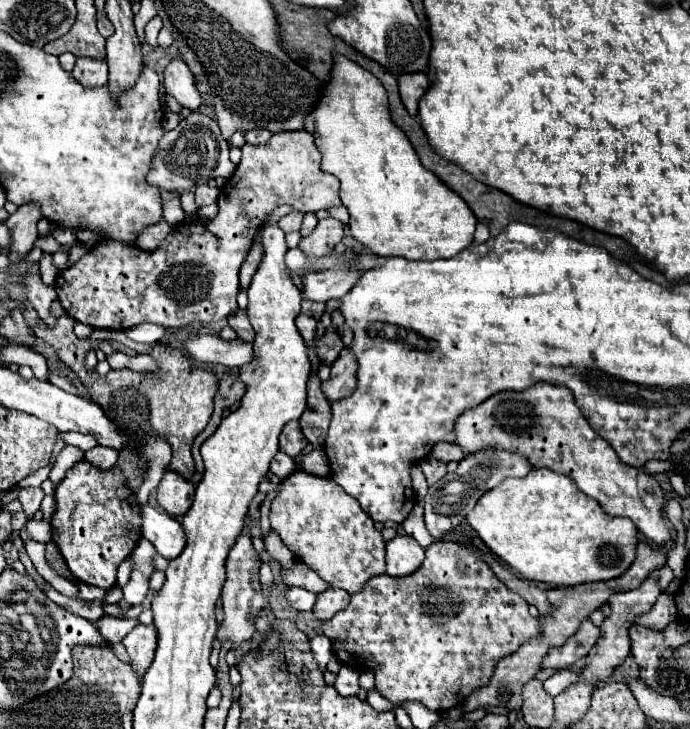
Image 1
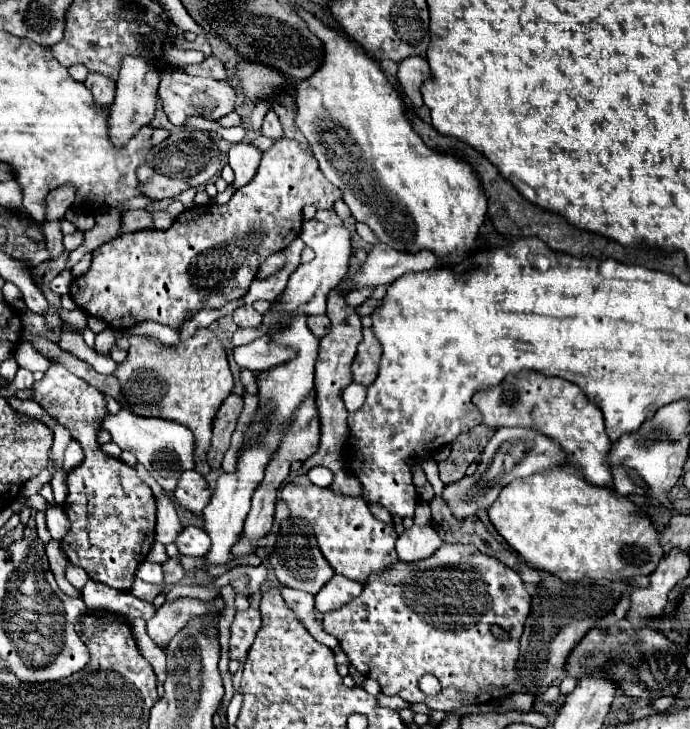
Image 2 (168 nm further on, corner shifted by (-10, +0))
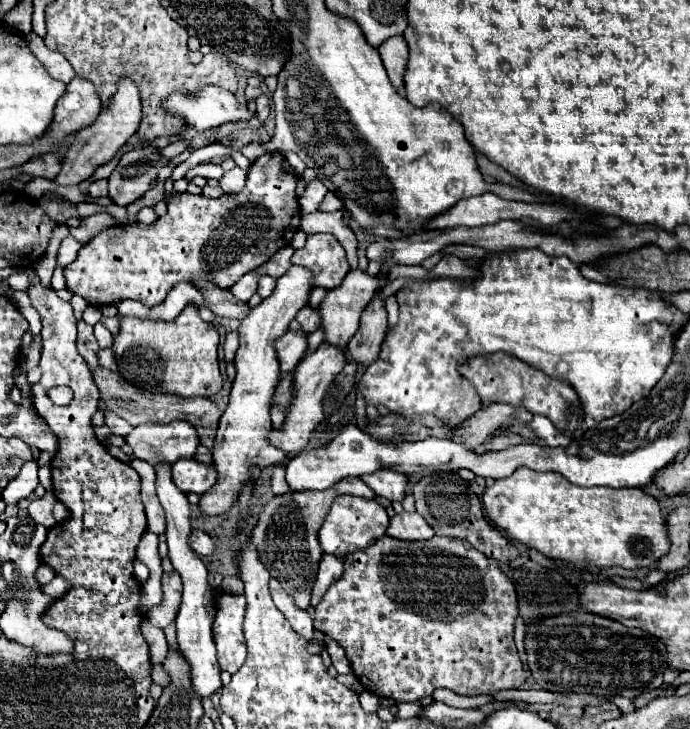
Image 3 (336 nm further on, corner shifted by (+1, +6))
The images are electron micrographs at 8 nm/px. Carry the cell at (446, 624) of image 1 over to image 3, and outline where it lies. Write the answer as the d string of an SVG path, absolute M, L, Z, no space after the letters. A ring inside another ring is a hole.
M386 535L366 549L348 551L342 577L326 591L314 613L314 627L344 647L356 679L366 691L380 697L418 701L438 687L468 697L494 695L502 689L520 689L526 681L514 645L514 621L518 615L514 585L502 573L498 561L484 557L464 541L438 535L428 541L400 541ZM470 593L480 593L482 601L472 601L474 595Z

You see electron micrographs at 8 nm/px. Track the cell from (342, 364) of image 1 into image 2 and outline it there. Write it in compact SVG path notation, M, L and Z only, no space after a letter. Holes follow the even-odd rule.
M363 329L363 341L359 343L359 349L351 367L353 383L369 387L375 381L377 369L379 369L379 341L369 329Z

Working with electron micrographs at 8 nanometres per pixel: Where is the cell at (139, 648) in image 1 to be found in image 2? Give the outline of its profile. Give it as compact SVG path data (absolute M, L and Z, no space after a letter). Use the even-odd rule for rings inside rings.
M221 596L207 603L189 597L167 601L147 621L147 633L157 647L165 649L167 643L173 639L173 635L179 633L187 625L187 619L191 619L191 615L197 615L199 611L209 611L209 609L222 611L224 607L225 604Z

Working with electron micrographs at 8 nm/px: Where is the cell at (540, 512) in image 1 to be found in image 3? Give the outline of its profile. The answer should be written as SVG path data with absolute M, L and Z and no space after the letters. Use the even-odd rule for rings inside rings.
M520 467L508 479L494 481L484 497L488 517L506 531L512 539L536 547L540 553L552 559L568 563L588 563L598 567L624 567L638 569L656 563L670 551L666 517L660 511L658 501L644 489L608 489L608 487L576 487L560 473L538 473L528 467Z

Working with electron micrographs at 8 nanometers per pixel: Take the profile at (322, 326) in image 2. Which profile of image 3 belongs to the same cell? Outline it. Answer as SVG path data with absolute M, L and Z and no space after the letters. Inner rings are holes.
M302 307L298 311L296 319L302 325L302 331L306 331L306 333L312 333L312 331L316 331L320 327L320 315L312 307Z

